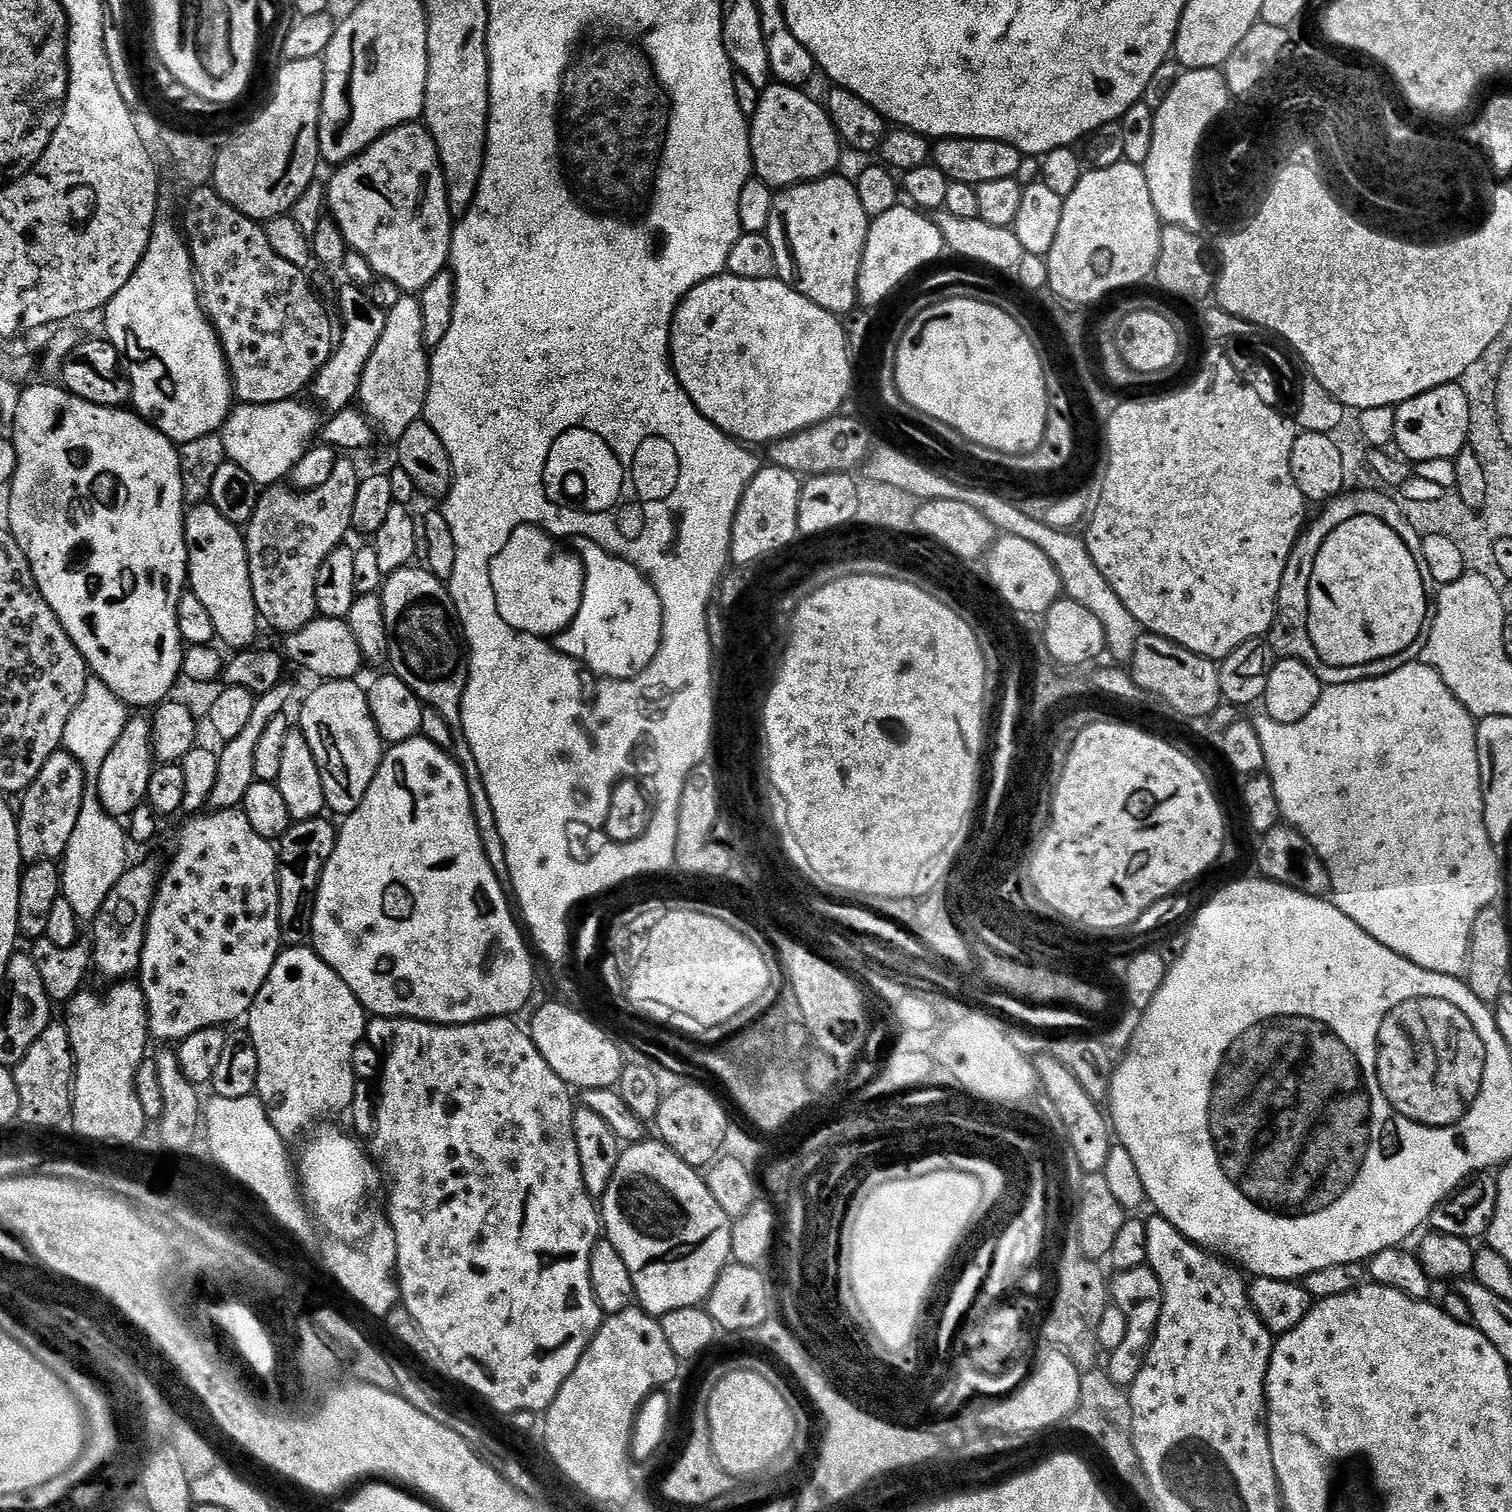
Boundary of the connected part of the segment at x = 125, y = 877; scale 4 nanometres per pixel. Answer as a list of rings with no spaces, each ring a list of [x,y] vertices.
[[[133,863],[122,874],[122,878],[114,882],[114,890],[106,894],[102,910],[98,910],[96,919],[91,921],[94,972],[107,982],[124,982],[139,973],[150,910],[156,901],[161,875],[161,865]]]

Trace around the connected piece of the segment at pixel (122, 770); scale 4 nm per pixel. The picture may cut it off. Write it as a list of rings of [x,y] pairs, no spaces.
[[[131,717],[123,728],[122,736],[110,750],[109,757],[102,764],[101,773],[96,781],[96,795],[109,816],[126,818],[140,804],[145,803],[148,794],[152,769],[156,766],[152,754],[151,723],[145,718]]]

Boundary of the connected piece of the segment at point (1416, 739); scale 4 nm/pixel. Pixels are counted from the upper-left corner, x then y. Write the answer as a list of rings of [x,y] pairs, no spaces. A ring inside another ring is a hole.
[[[1413,662],[1402,666],[1385,677],[1350,682],[1348,685],[1325,687],[1320,693],[1318,702],[1302,722],[1274,722],[1267,714],[1255,717],[1258,742],[1262,742],[1262,754],[1266,774],[1272,779],[1274,794],[1278,798],[1280,815],[1283,823],[1289,828],[1297,828],[1308,839],[1310,846],[1318,854],[1318,858],[1326,866],[1330,874],[1332,891],[1330,899],[1333,904],[1346,914],[1370,938],[1382,942],[1394,954],[1414,962],[1431,972],[1455,976],[1465,975],[1468,967],[1468,947],[1472,941],[1474,918],[1482,914],[1482,910],[1493,907],[1497,903],[1496,895],[1500,892],[1500,856],[1497,845],[1492,844],[1486,834],[1486,823],[1483,817],[1483,791],[1479,774],[1478,738],[1476,737],[1477,721],[1454,698],[1450,686],[1442,682],[1429,664]]]

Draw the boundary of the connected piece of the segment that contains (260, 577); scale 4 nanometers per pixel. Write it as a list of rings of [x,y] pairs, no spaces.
[[[344,458],[337,459],[334,466],[334,474],[330,474],[330,478],[326,482],[322,482],[322,486],[317,488],[309,488],[307,490],[293,490],[286,486],[265,487],[260,494],[260,501],[254,510],[252,520],[246,526],[244,532],[244,545],[248,551],[248,565],[250,566],[250,586],[254,590],[254,602],[256,610],[261,621],[264,620],[272,628],[277,628],[280,634],[297,632],[302,630],[302,626],[306,626],[311,620],[317,619],[316,611],[316,595],[314,594],[314,582],[318,578],[318,570],[322,566],[322,562],[326,562],[326,558],[338,547],[345,543],[344,535],[349,535],[352,527],[352,515],[354,514],[354,497],[358,494],[358,486],[360,485],[362,476],[361,473],[356,473],[356,468],[350,461]]]

